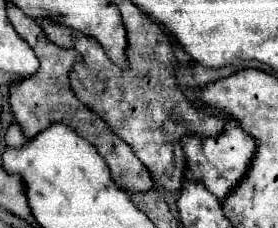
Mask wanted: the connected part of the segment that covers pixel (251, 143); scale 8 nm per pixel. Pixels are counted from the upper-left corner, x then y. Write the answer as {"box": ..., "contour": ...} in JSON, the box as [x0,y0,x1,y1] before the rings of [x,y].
{"box":[181,126,255,200],"contour":[[[239,126],[225,128],[219,136],[209,136],[209,138],[189,134],[189,136],[183,136],[181,144],[187,156],[187,174],[189,174],[187,178],[201,180],[207,186],[207,190],[213,192],[219,200],[223,200],[227,192],[243,178],[255,154],[255,140],[249,134],[245,134]]]}

